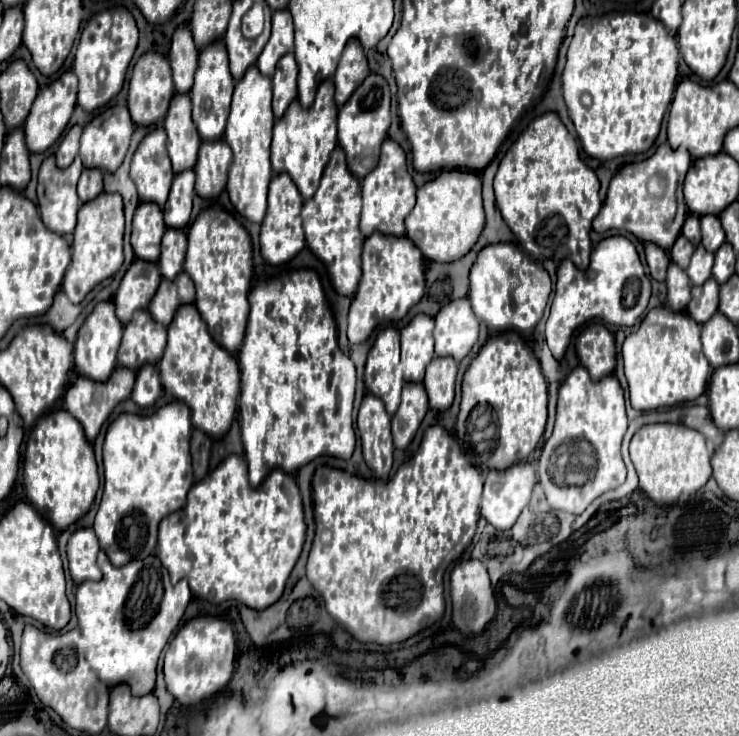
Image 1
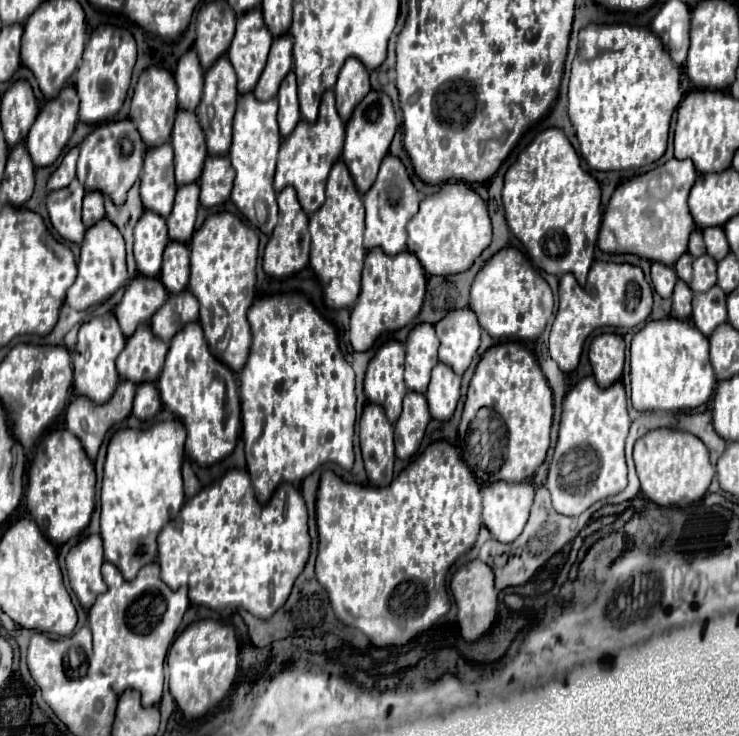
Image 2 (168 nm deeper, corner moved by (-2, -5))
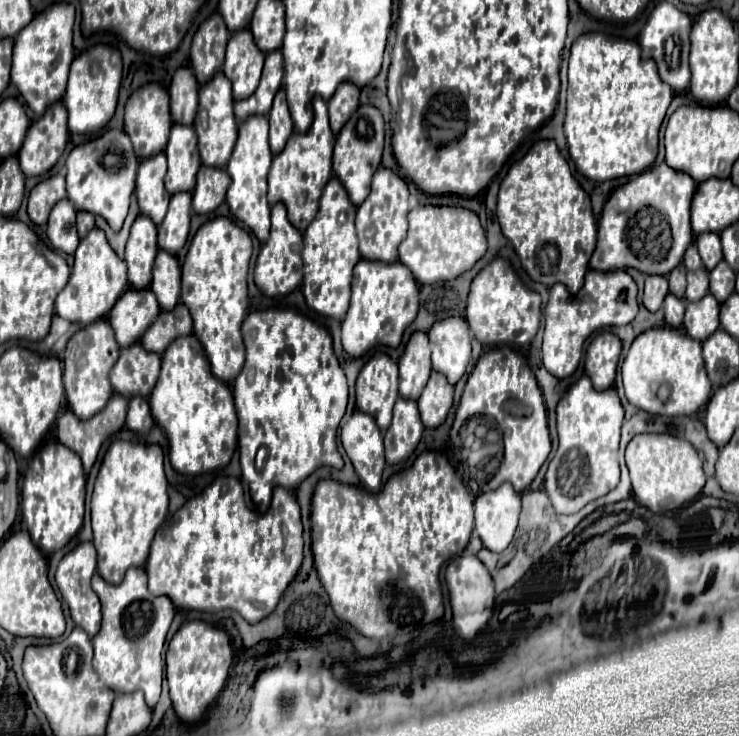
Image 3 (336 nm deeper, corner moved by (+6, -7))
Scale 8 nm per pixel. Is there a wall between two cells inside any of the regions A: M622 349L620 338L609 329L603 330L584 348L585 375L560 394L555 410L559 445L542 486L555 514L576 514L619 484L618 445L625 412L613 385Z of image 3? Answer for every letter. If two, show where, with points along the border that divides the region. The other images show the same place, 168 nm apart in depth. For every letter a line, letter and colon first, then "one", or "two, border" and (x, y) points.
A: two, border (585, 375), (589, 377), (592, 385), (597, 390), (612, 387)

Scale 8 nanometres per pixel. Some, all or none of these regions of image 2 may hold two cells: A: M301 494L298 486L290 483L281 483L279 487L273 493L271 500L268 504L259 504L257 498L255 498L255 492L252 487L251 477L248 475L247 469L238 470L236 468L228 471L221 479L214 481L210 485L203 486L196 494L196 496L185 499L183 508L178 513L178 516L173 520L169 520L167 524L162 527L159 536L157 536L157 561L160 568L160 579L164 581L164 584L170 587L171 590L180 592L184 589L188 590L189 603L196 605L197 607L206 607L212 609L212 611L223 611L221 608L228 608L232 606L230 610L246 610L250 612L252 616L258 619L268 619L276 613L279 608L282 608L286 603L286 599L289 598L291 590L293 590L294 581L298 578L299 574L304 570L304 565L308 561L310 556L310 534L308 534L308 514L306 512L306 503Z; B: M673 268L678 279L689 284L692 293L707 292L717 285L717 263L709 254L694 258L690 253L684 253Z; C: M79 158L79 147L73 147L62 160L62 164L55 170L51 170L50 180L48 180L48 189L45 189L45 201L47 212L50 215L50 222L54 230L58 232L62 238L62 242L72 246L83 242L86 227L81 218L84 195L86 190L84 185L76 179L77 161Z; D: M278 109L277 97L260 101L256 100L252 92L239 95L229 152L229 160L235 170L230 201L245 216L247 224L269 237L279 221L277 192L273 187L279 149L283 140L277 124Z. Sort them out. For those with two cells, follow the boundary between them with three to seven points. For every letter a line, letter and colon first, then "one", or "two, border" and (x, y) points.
A: one
B: two, border (695, 258), (691, 263), (692, 277), (689, 283)
C: two, border (75, 179), (64, 187), (46, 193)
D: one

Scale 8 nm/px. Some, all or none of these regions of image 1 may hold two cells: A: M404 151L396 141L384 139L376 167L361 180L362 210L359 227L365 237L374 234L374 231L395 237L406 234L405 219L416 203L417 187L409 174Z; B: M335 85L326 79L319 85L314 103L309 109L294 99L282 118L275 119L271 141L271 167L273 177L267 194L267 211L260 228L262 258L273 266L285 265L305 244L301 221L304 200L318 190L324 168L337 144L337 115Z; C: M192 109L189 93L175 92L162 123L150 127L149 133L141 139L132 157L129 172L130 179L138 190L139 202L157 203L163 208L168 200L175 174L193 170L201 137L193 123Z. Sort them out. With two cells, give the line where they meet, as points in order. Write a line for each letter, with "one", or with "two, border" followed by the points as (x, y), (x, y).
A: one
B: two, border (273, 174), (285, 172), (305, 199)
C: two, border (161, 123), (166, 134), (166, 152), (174, 174)

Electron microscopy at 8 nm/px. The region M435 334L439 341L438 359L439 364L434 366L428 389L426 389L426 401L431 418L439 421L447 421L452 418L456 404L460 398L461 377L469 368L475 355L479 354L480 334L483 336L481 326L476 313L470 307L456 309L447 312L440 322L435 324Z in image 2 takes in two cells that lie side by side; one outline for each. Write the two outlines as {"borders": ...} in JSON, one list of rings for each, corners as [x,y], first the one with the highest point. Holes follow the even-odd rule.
{"borders":[[[[470,307],[447,312],[435,324],[435,334],[439,341],[439,362],[448,364],[462,377],[479,354],[480,334],[483,336],[476,313]]],[[[439,362],[434,366],[425,393],[432,419],[447,421],[452,418],[461,394],[460,383],[461,377],[448,364]]]]}

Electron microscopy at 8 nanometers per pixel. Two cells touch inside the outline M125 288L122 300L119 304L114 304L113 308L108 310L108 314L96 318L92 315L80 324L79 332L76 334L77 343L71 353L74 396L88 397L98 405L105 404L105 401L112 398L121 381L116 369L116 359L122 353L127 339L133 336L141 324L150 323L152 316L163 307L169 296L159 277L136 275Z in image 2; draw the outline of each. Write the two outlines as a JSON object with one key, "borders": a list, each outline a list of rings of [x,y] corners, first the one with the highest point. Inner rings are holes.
{"borders":[[[[136,275],[125,288],[122,300],[114,304],[112,311],[128,339],[141,324],[150,323],[152,316],[166,303],[169,293],[159,277]]],[[[112,309],[104,316],[90,316],[88,320],[80,324],[79,332],[76,334],[77,343],[71,353],[73,366],[73,387],[74,396],[88,397],[89,400],[98,405],[105,404],[110,400],[116,387],[121,381],[116,369],[116,359],[126,345],[127,339],[116,319]]]]}

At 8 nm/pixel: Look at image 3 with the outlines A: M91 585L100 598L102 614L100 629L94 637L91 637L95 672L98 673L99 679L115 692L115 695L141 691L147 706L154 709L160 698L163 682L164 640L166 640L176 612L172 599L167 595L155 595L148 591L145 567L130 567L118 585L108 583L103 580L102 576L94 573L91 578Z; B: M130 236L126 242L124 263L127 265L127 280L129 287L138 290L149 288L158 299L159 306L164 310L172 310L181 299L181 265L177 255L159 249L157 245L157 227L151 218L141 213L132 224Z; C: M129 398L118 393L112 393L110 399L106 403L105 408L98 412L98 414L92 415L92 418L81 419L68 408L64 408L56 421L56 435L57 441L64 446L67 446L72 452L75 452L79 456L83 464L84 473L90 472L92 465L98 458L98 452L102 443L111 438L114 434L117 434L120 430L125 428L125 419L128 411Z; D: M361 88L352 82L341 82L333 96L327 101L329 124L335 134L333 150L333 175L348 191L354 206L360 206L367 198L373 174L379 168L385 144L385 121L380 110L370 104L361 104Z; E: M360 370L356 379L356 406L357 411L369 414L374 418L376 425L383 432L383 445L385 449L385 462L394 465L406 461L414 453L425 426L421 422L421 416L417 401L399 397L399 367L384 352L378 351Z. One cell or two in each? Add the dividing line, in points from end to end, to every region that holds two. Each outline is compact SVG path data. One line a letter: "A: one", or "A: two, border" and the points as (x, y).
A: one
B: two, border (159, 249), (155, 255), (149, 287)
C: one
D: two, border (361, 104), (352, 112), (339, 129), (337, 135)
E: two, border (398, 396), (393, 403), (392, 417), (384, 433)

